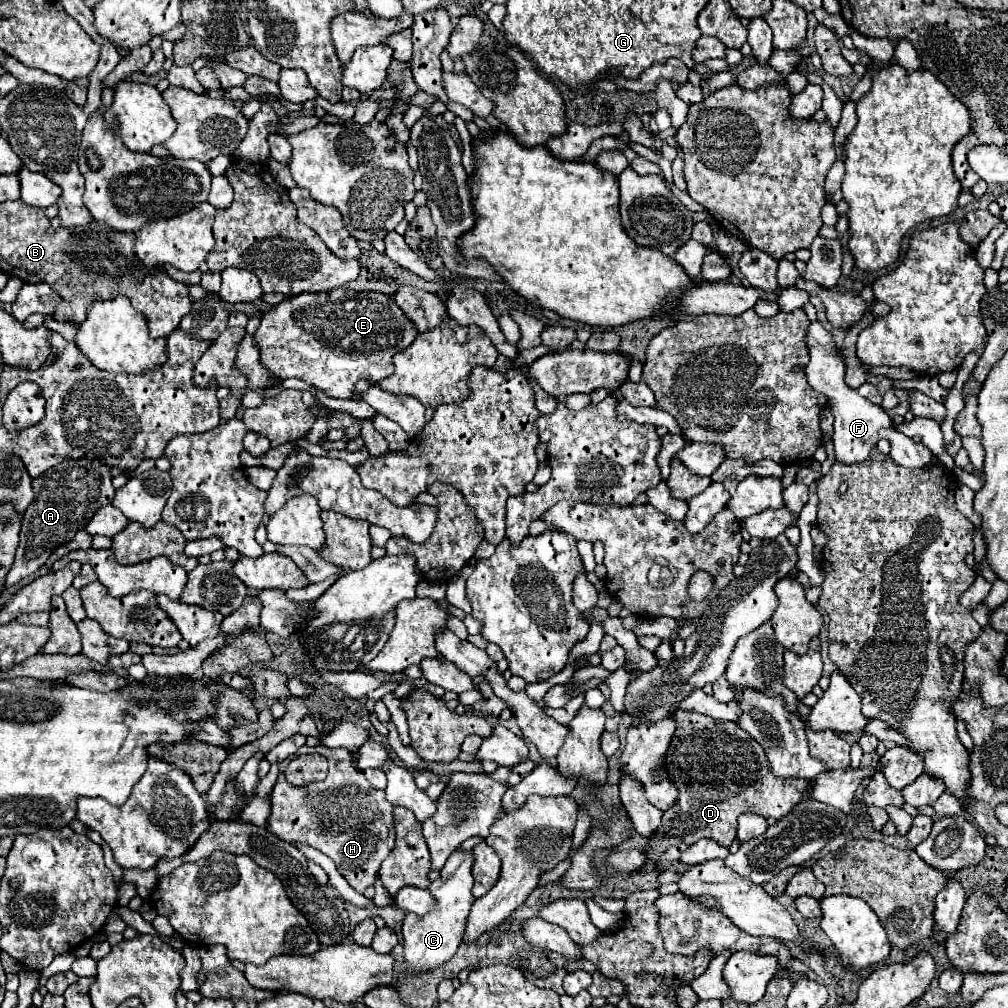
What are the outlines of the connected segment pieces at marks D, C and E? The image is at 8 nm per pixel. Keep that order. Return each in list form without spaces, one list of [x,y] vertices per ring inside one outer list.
[[[676,711],[676,731],[674,731],[674,737],[670,739],[664,761],[666,761],[664,765],[666,765],[668,777],[678,789],[678,799],[670,809],[666,809],[658,831],[654,831],[652,837],[648,837],[648,847],[640,849],[640,853],[646,855],[646,863],[638,869],[638,873],[654,871],[656,863],[652,857],[662,855],[668,847],[680,841],[692,845],[698,839],[708,837],[728,847],[732,839],[736,837],[736,819],[742,813],[750,811],[750,813],[758,813],[764,817],[772,817],[776,821],[782,819],[802,799],[802,791],[808,789],[808,783],[810,783],[806,779],[776,777],[768,765],[764,749],[746,731],[742,731],[734,721],[718,721],[718,719],[712,719],[700,713],[690,713],[690,711]]]
[[[452,853],[446,861],[446,865],[440,869],[440,877],[430,883],[430,893],[438,901],[438,909],[434,913],[418,917],[416,913],[406,913],[404,925],[402,925],[402,937],[404,937],[404,961],[408,965],[408,971],[412,973],[424,973],[434,967],[444,965],[462,943],[462,933],[466,927],[466,917],[470,913],[470,907],[474,903],[472,897],[472,855],[470,853]]]
[[[332,289],[322,293],[300,293],[284,299],[280,305],[272,307],[262,315],[262,323],[254,333],[256,347],[260,351],[260,363],[278,375],[280,379],[298,377],[310,385],[316,385],[326,395],[350,399],[354,393],[354,385],[358,379],[370,379],[376,383],[390,373],[394,373],[392,355],[406,349],[416,337],[414,325],[406,319],[406,315],[394,305],[390,297],[378,291],[346,291]]]

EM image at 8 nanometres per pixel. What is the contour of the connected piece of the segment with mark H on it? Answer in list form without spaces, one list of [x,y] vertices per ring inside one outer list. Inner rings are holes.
[[[322,745],[324,757],[330,763],[328,775],[322,781],[314,781],[296,787],[278,775],[278,781],[270,793],[272,813],[266,829],[288,843],[308,843],[310,847],[326,853],[342,873],[342,877],[358,891],[374,883],[380,863],[394,849],[392,805],[386,801],[384,791],[374,789],[362,771],[352,763],[348,749],[330,749]],[[358,789],[358,803],[356,803]]]

